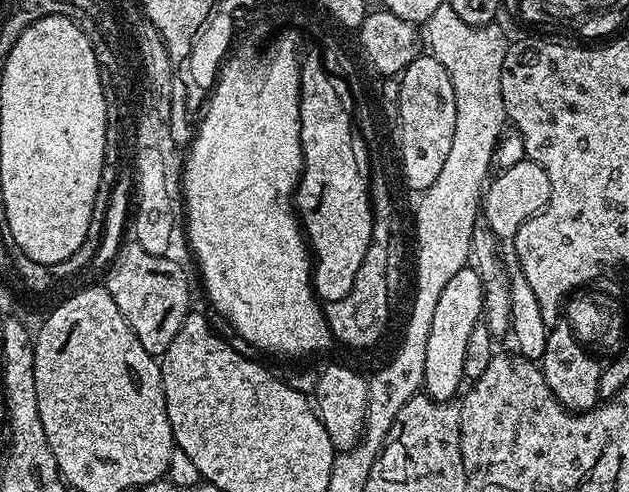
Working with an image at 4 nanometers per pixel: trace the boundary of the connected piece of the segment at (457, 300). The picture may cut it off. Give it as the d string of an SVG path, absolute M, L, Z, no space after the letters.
M473 267L461 268L459 274L455 274L447 286L443 286L443 294L439 294L439 302L435 302L435 314L431 318L431 330L427 336L427 370L423 388L431 399L449 402L457 391L462 391L461 382L466 379L464 359L468 338L482 319L484 307L485 285Z

